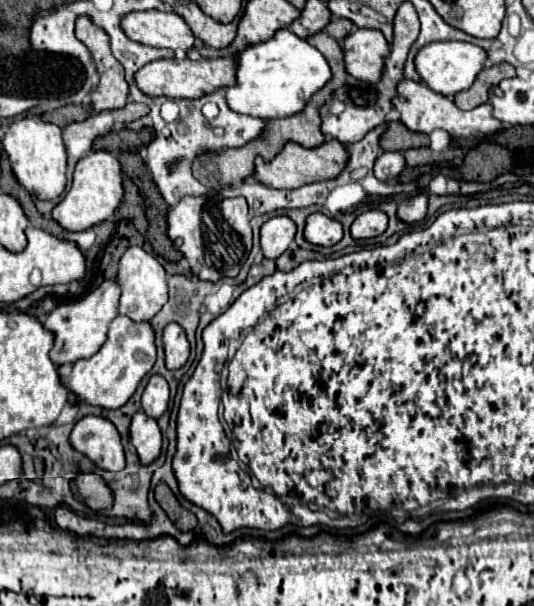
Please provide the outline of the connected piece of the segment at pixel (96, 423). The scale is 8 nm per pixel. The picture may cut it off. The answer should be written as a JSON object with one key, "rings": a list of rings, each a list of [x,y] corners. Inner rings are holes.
{"rings":[[[85,416],[81,418],[71,432],[71,446],[85,454],[97,468],[101,470],[109,470],[109,472],[117,472],[125,468],[125,454],[123,454],[123,446],[121,446],[121,436],[117,432],[117,428],[99,416]]]}

